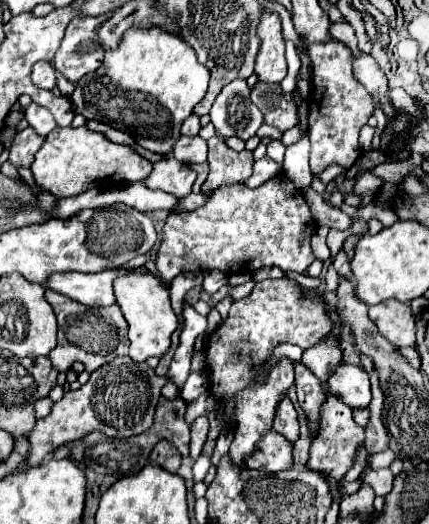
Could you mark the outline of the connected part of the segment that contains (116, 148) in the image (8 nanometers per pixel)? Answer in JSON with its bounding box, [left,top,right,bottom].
[31,127,151,199]

